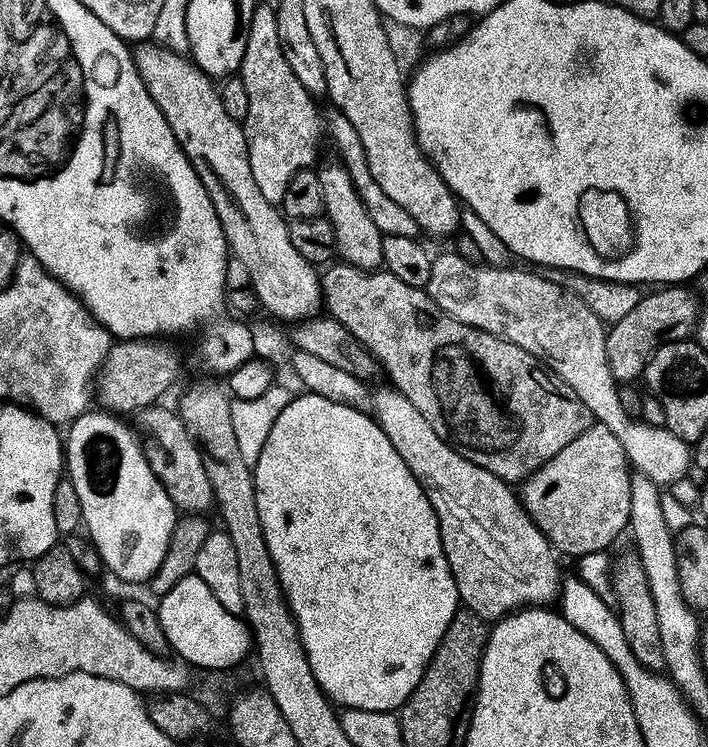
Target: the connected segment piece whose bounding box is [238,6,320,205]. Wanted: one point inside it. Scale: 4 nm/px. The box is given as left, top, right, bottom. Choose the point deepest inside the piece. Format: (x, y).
(283, 120)

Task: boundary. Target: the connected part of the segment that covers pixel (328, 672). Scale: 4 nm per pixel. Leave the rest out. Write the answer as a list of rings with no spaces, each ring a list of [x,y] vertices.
[[[311,394],[293,395],[286,410],[278,414],[274,426],[270,426],[266,446],[262,446],[262,454],[258,454],[258,462],[254,465],[254,479],[262,534],[266,538],[270,558],[276,567],[284,599],[287,600],[289,608],[292,609],[292,616],[296,619],[300,640],[304,643],[310,670],[314,670],[314,678],[318,686],[333,705],[344,710],[357,708],[366,711],[391,712],[399,709],[401,704],[408,701],[408,695],[418,686],[442,634],[446,634],[446,626],[450,626],[450,618],[454,618],[458,607],[456,583],[450,574],[446,554],[442,550],[438,518],[422,486],[416,481],[406,462],[402,462],[398,450],[394,450],[390,438],[386,438],[384,431],[368,412],[360,412],[357,408],[330,402],[330,398]]]

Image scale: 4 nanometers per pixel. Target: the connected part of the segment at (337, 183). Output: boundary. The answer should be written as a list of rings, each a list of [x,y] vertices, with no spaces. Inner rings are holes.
[[[339,163],[324,164],[316,172],[318,182],[322,182],[322,202],[324,215],[330,226],[334,226],[336,256],[341,261],[361,270],[376,270],[384,263],[382,242],[385,235],[374,226],[374,218],[366,214],[366,206],[358,194],[354,182]]]

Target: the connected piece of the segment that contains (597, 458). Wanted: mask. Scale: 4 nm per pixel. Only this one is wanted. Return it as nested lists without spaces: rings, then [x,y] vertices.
[[[593,422],[588,425],[588,428],[580,436],[575,436],[570,443],[562,450],[558,450],[558,454],[554,454],[554,458],[550,458],[537,472],[531,472],[524,481],[519,485],[518,495],[521,504],[528,512],[528,517],[536,523],[540,533],[546,537],[548,543],[552,545],[557,553],[577,558],[586,554],[594,554],[595,552],[603,552],[610,549],[612,543],[619,538],[620,535],[625,535],[626,529],[629,527],[628,519],[630,518],[630,482],[632,481],[633,473],[630,471],[630,465],[626,454],[622,450],[622,442],[618,442],[618,438],[614,438],[612,431],[599,422]]]

